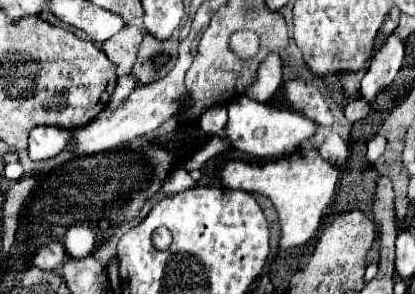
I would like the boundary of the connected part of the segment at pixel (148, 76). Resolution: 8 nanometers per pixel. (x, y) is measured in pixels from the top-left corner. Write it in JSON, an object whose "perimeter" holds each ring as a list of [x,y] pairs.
{"perimeter":[[[177,35],[167,41],[157,41],[153,37],[143,39],[137,61],[131,69],[133,77],[139,77],[139,85],[149,85],[163,79],[177,61]]]}

